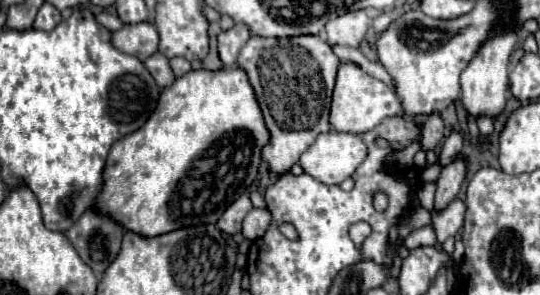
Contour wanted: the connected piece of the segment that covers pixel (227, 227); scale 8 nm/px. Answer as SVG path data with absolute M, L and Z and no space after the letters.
M241 195L237 201L233 201L227 211L221 215L219 219L219 229L225 231L227 235L235 235L241 231L241 223L243 223L243 217L253 209L251 201L247 195Z

